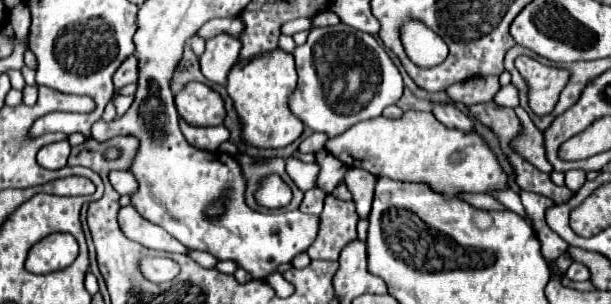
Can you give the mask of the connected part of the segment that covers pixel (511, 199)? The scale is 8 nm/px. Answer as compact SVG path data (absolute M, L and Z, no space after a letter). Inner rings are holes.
M503 188L503 192L495 192L495 196L493 196L495 200L499 200L505 208L509 208L509 210L513 210L513 212L517 212L519 216L523 216L525 218L525 212L523 212L523 206L521 206L521 200L519 200L519 196L511 190L511 188Z

